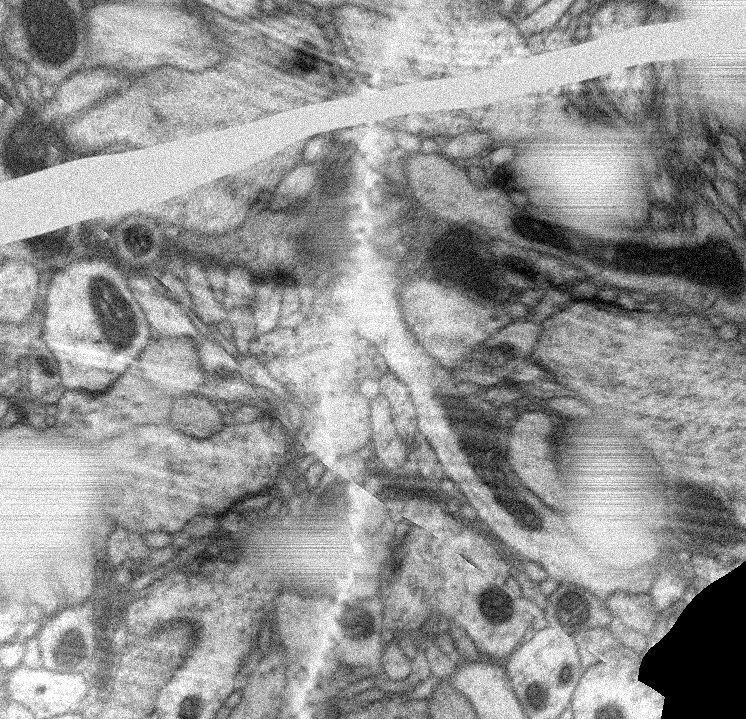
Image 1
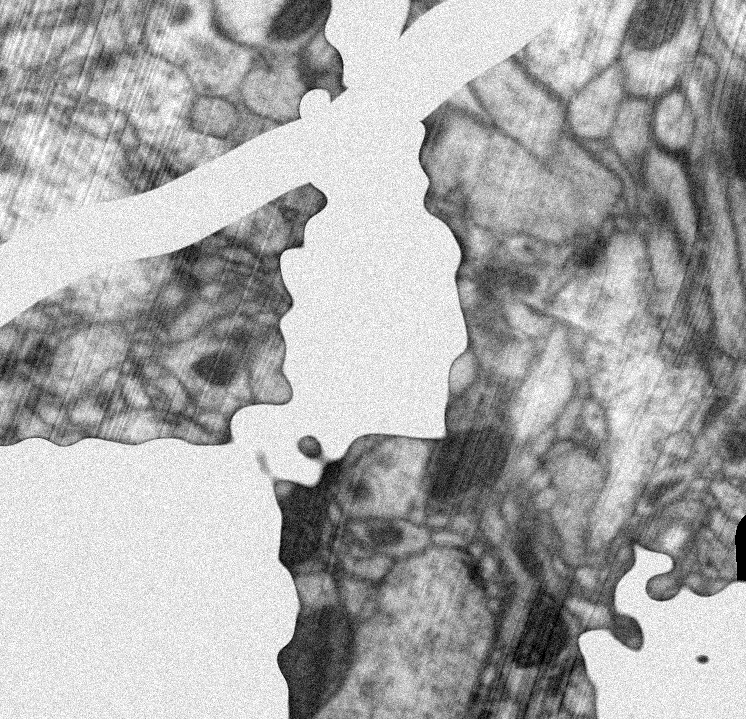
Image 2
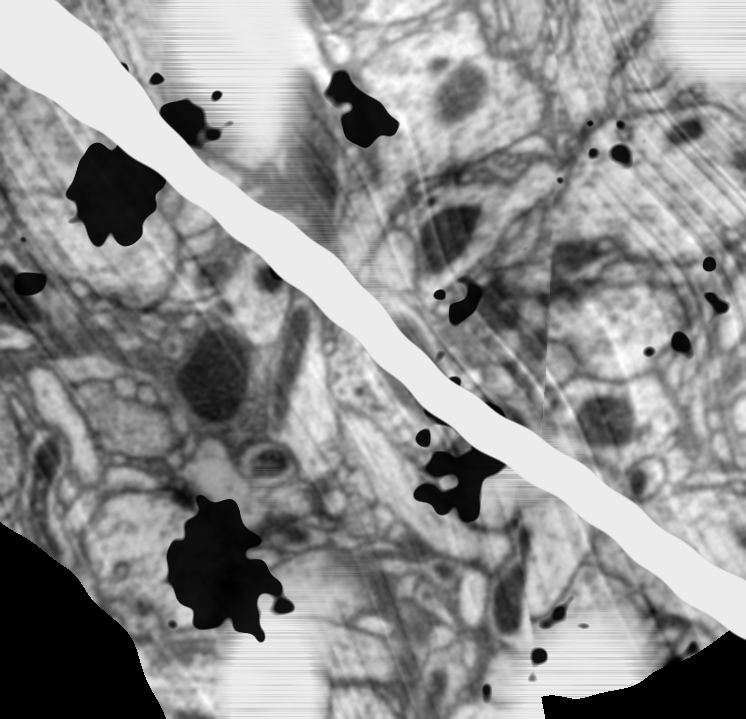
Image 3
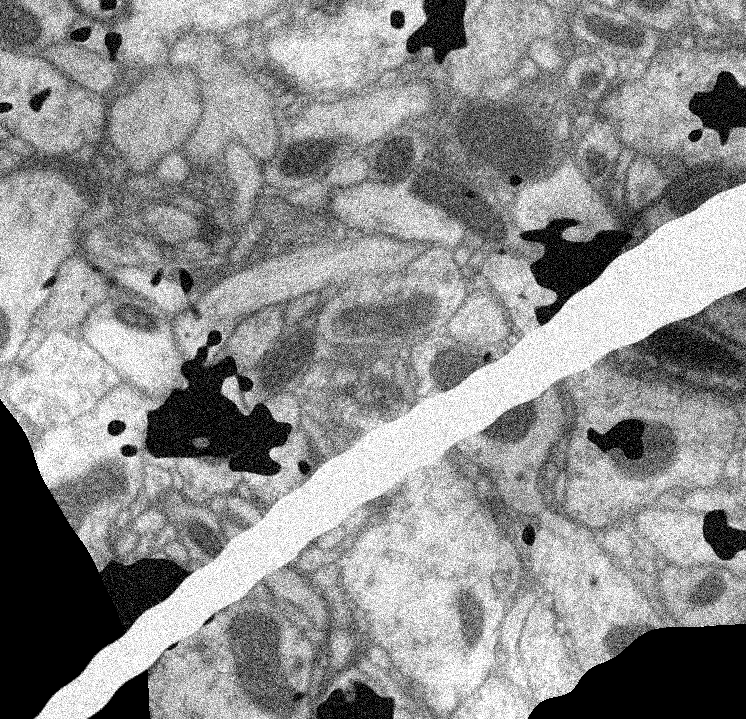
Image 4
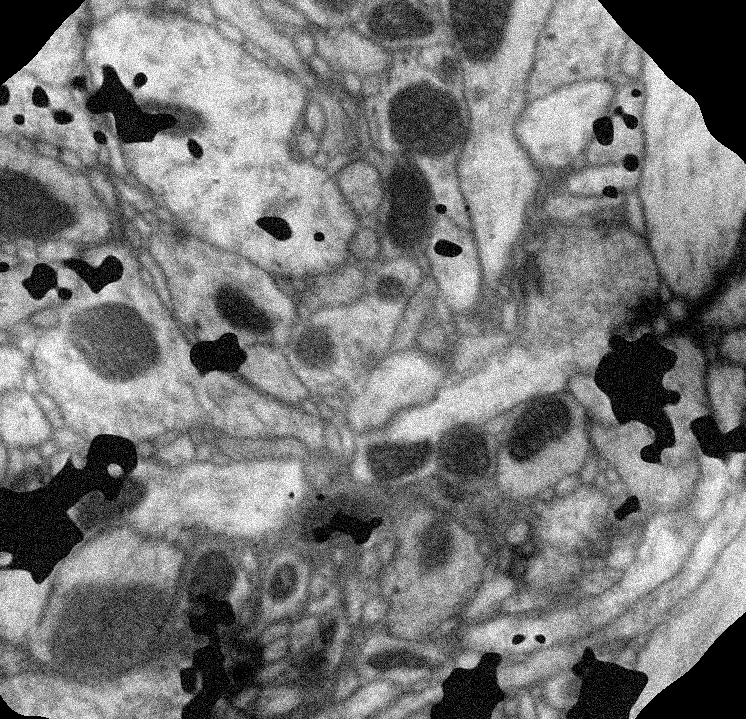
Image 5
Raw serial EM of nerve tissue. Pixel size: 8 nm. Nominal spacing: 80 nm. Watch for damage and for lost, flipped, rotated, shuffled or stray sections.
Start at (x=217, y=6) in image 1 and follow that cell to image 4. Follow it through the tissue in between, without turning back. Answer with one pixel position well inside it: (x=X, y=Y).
(x=95, y=73)

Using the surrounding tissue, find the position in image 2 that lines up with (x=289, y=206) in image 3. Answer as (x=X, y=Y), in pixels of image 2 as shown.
(x=334, y=529)

